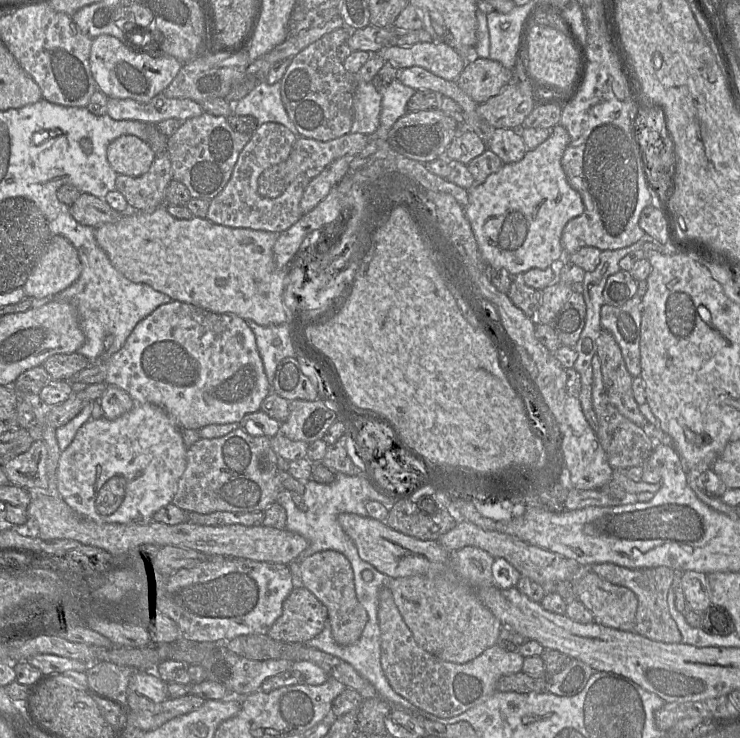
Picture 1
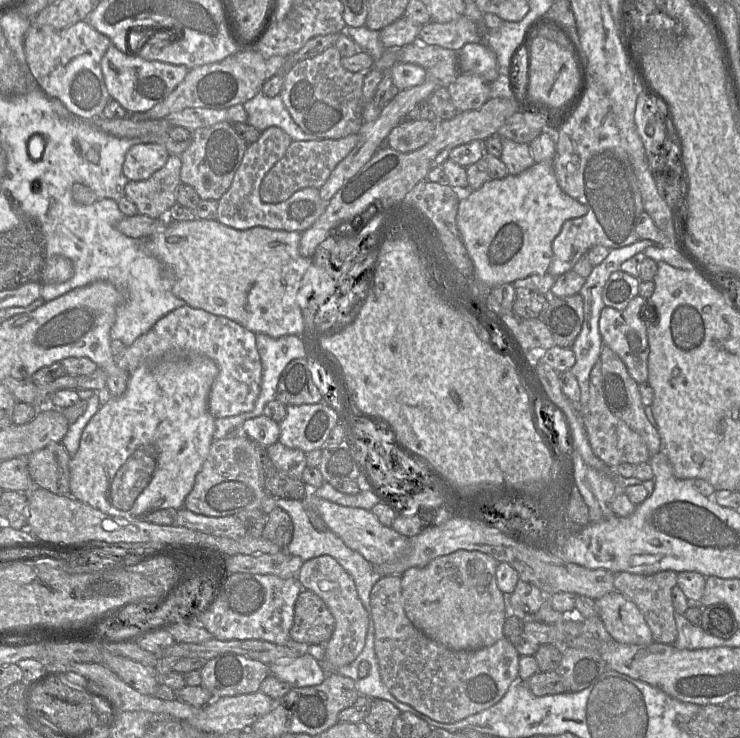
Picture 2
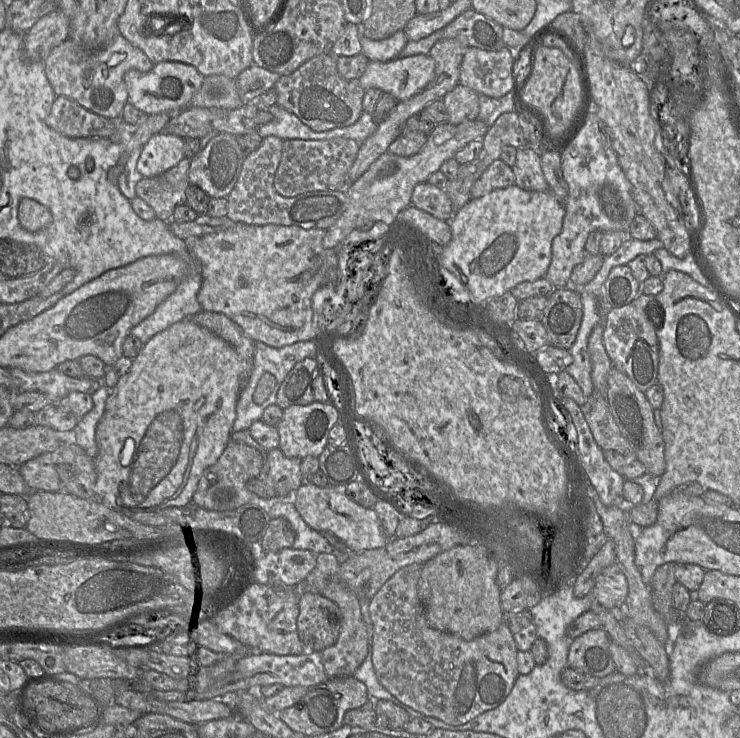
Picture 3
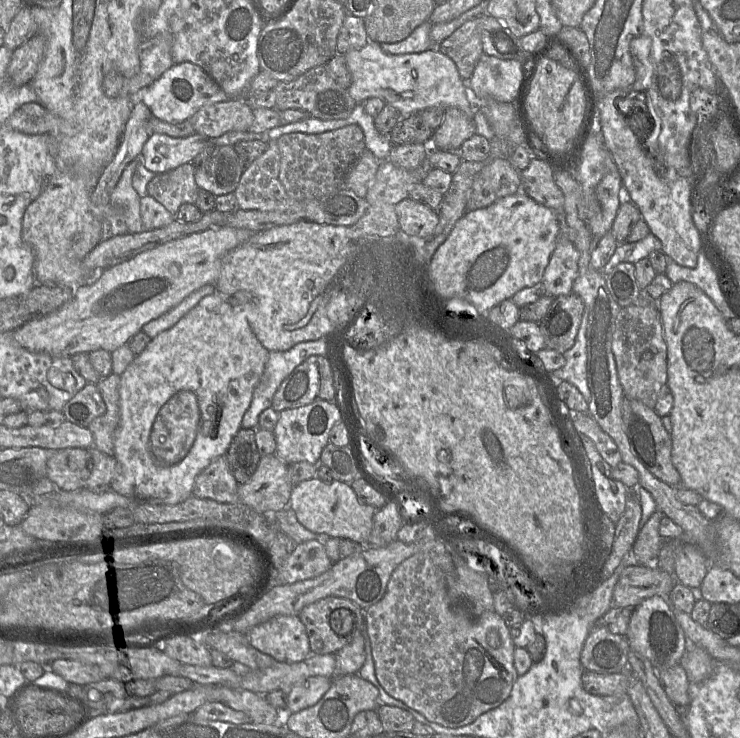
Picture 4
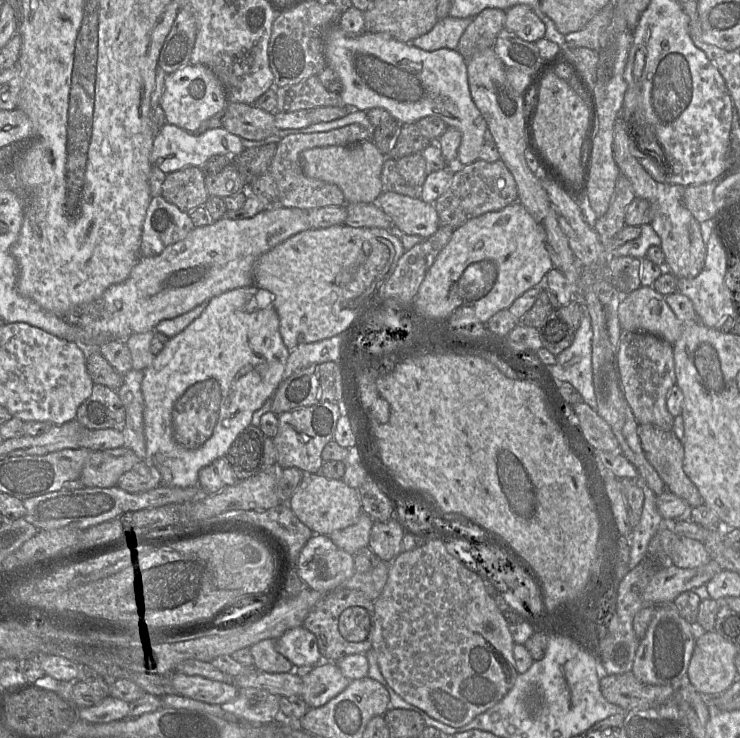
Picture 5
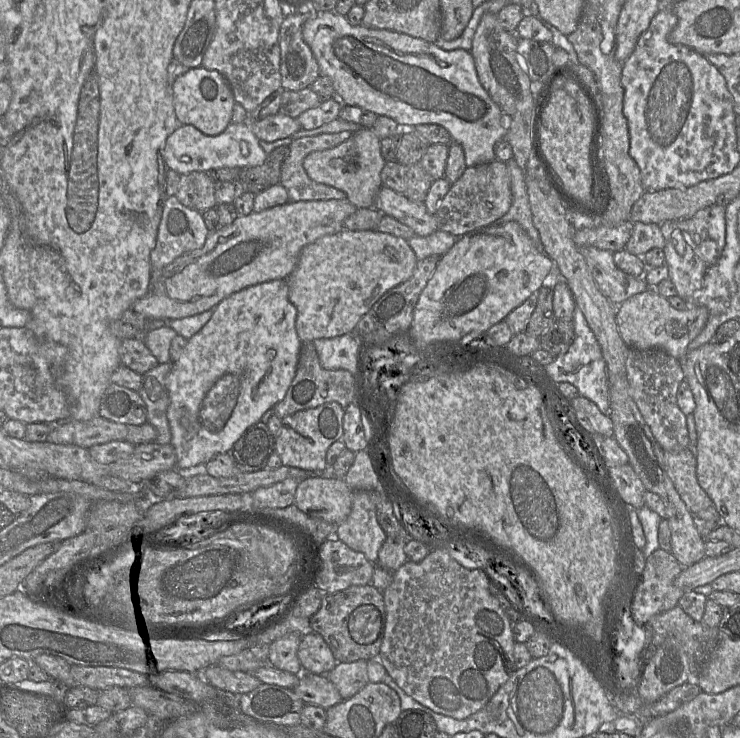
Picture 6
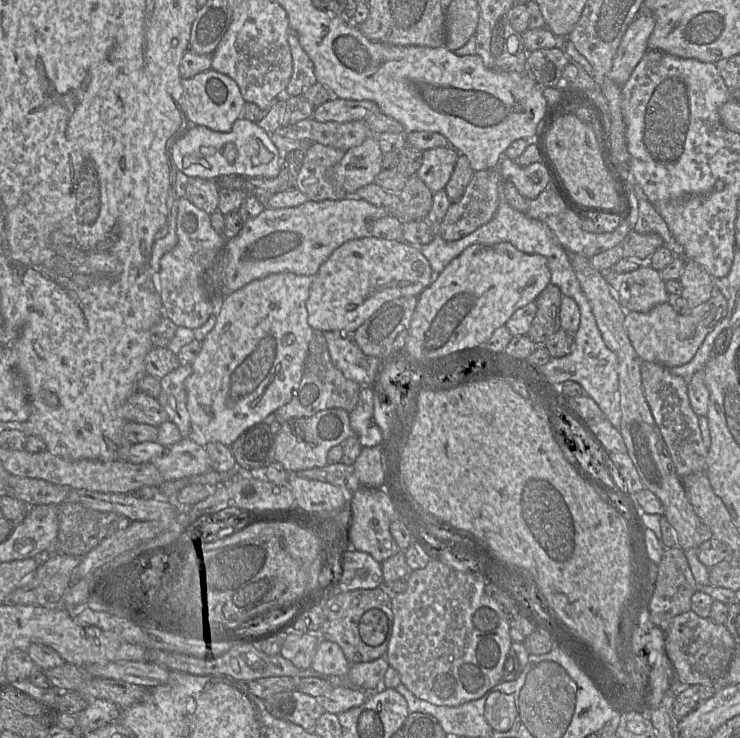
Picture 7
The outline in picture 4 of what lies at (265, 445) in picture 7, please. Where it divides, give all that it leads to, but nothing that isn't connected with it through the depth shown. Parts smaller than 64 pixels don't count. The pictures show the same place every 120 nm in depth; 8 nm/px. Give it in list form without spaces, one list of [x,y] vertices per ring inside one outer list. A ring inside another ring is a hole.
[[[240,428],[226,453],[230,469],[238,484],[249,481],[262,457],[256,445],[255,432],[256,429]]]

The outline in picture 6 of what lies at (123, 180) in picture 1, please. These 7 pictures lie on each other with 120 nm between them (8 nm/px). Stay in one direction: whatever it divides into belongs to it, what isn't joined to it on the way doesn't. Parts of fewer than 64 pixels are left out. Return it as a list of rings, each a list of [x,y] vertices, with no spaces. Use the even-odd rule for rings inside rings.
[[[207,172],[181,175],[175,197],[182,205],[200,213],[218,205],[215,199],[215,181]]]

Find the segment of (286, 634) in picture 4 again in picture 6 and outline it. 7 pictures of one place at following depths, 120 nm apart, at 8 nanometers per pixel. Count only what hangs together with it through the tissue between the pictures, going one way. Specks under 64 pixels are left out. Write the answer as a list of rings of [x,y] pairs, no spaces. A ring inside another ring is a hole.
[[[316,632],[302,633],[297,656],[305,673],[326,675],[338,664],[328,644]]]

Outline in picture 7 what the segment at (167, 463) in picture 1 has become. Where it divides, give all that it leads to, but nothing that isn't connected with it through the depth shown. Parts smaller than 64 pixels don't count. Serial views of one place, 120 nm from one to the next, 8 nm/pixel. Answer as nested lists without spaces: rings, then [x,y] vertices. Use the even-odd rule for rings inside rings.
[[[291,272],[270,274],[224,298],[215,325],[201,342],[201,350],[191,364],[192,372],[185,381],[191,422],[188,438],[201,446],[220,442],[230,447],[244,431],[261,423],[291,400],[292,392],[300,384],[309,341],[314,332],[308,323],[306,308],[313,278]]]

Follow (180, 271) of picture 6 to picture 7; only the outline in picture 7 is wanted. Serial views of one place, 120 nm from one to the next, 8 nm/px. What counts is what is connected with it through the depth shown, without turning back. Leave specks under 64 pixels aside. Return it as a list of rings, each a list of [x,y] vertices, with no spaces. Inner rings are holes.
[[[363,199],[307,201],[297,207],[265,208],[257,217],[244,222],[239,234],[227,240],[215,264],[206,274],[207,290],[214,295],[227,296],[248,283],[263,279],[270,274],[291,272],[298,275],[315,276],[320,266],[332,252],[346,241],[371,236],[369,224],[388,216],[389,212]]]

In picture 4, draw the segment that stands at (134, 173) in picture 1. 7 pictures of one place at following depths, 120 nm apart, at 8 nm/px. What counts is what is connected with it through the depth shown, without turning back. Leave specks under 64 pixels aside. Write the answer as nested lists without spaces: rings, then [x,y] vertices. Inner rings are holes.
[[[154,133],[145,143],[141,154],[144,166],[155,174],[163,174],[191,163],[202,151],[208,139],[200,134],[174,138]]]

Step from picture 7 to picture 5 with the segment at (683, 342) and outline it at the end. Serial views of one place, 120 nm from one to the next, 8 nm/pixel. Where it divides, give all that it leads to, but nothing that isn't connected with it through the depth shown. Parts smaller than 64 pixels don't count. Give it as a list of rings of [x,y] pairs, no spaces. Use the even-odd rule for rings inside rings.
[[[641,286],[623,298],[618,317],[622,330],[650,333],[672,345],[684,330],[682,321],[676,317],[665,296],[649,286]]]

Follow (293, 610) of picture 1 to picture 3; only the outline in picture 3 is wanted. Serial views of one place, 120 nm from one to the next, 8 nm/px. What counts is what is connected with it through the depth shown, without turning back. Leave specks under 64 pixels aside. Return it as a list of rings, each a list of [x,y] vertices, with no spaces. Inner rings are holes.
[[[300,590],[298,636],[304,649],[321,652],[338,639],[342,624],[339,607],[316,591]]]

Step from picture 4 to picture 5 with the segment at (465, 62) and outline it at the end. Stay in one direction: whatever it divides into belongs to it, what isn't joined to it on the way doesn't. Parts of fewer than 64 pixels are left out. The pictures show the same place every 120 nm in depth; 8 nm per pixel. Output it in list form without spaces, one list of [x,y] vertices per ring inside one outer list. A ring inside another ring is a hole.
[[[487,8],[473,18],[456,49],[466,62],[480,51],[493,47],[498,34],[505,28],[505,18],[505,11],[496,8]]]

